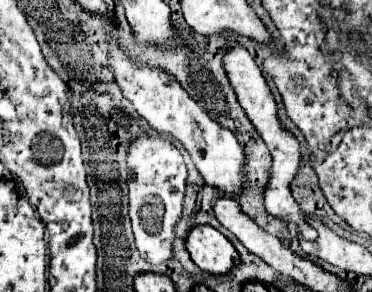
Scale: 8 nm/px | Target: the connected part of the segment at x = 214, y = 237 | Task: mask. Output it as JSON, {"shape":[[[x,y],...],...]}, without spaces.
{"shape":[[[209,225],[191,229],[191,233],[187,235],[187,251],[193,263],[207,273],[221,275],[241,265],[241,257],[231,241]]]}

